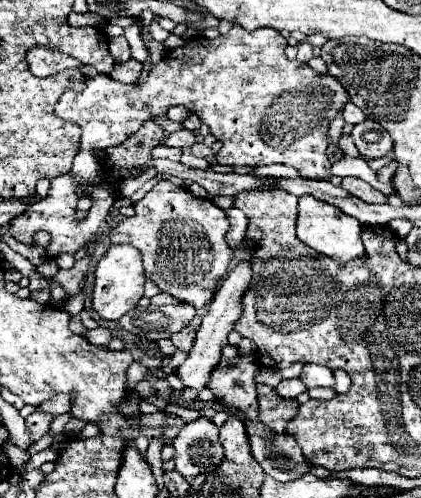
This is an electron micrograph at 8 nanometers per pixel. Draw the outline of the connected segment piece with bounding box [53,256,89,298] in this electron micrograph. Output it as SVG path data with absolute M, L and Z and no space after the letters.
M85 256L83 260L77 260L75 266L69 268L67 272L57 272L57 274L53 276L53 280L59 282L59 284L65 288L67 296L71 298L71 296L75 296L75 294L81 292L81 286L83 286L83 282L85 282L87 266L89 266L89 256Z

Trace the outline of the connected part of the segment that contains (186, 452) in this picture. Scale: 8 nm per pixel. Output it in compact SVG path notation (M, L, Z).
M205 416L189 422L173 440L175 470L189 478L213 472L223 460L219 428Z

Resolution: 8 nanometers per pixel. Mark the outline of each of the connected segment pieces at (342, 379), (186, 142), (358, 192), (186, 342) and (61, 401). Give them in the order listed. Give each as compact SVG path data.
M335 370L335 392L341 394L341 392L347 392L351 382L349 382L349 376L343 372L343 370Z
M179 130L179 132L175 132L175 134L171 134L171 136L167 136L165 138L165 146L179 146L179 148L189 148L189 146L193 146L197 142L197 136L195 136L195 132L191 132L191 130Z
M343 178L341 188L366 203L384 204L387 202L387 196L385 196L385 194L377 192L371 184L367 184L367 182L361 180L361 178Z
M191 324L185 326L185 330L179 330L177 334L171 334L171 340L173 340L175 348L179 348L183 352L189 352L191 350L193 338L195 338L195 328Z
M57 394L53 396L53 400L49 402L43 402L39 406L43 412L49 412L49 414L67 414L69 412L69 396L67 394Z

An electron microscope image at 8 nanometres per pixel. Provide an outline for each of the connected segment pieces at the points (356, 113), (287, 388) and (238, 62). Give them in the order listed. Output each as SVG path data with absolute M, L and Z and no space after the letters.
M349 102L349 104L345 106L345 110L343 110L343 118L345 118L345 122L357 124L357 122L363 122L363 120L365 120L365 114Z
M289 378L289 380L283 380L279 386L277 386L277 392L283 396L283 398L297 398L299 394L307 392L305 384L299 380L299 378Z
M233 26L225 36L219 36L215 40L209 40L209 38L191 38L185 46L177 48L177 50L171 50L167 58L163 58L161 62L157 62L153 66L153 70L149 72L149 76L139 84L123 84L123 82L117 82L113 80L111 76L107 74L101 74L97 72L93 66L81 66L79 72L81 76L85 78L85 88L81 92L75 92L75 90L65 90L55 106L55 112L59 118L65 118L65 120L73 120L79 124L79 128L83 130L81 134L81 150L73 162L73 178L81 184L81 186L89 186L89 184L95 184L103 170L101 170L101 164L95 156L95 152L101 148L109 148L109 146L117 146L121 142L125 142L131 134L135 134L139 130L139 126L145 122L145 120L151 120L151 118L157 118L157 114L163 114L167 112L171 106L185 106L189 112L195 112L205 124L209 124L211 128L211 134L215 134L217 140L223 142L223 148L219 150L219 154L215 156L217 164L223 164L223 166L265 166L265 164L285 164L285 166L291 166L295 170L299 170L299 174L303 178L311 178L311 180L329 180L331 178L331 162L327 158L327 146L329 146L329 122L335 118L337 110L343 108L347 102L349 102L349 94L345 94L345 88L333 78L333 76L321 76L317 72L313 72L307 64L299 62L299 60L287 60L285 56L285 46L287 46L287 40L273 28L261 28L261 30L255 30L255 32L247 32L243 30L241 26Z

